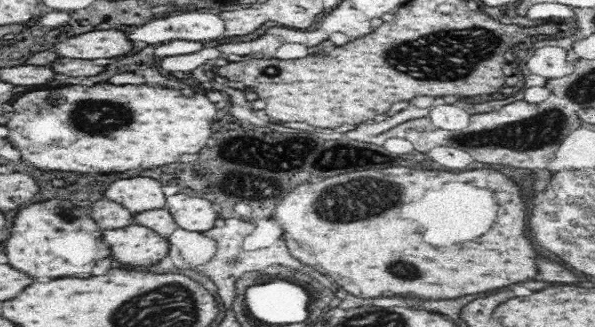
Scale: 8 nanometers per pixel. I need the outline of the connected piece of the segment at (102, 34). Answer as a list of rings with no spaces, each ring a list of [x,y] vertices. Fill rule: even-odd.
[[[95,30],[81,36],[67,36],[67,40],[55,42],[55,52],[63,58],[115,58],[131,52],[133,44],[119,30]]]

